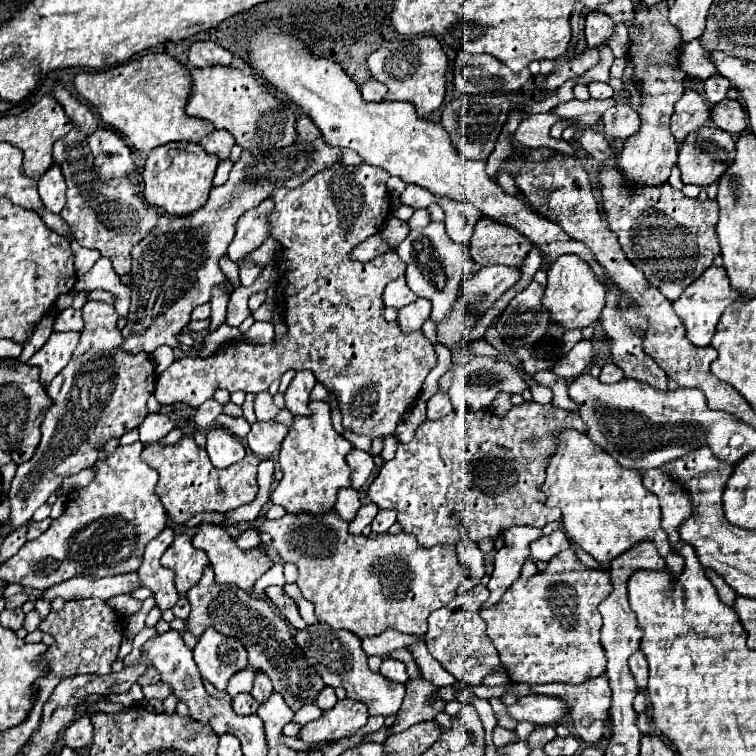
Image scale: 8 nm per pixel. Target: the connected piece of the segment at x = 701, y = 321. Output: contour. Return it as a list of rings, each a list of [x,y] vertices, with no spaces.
[[[711,266],[709,270],[705,270],[701,274],[701,278],[697,278],[697,282],[693,282],[681,294],[681,298],[677,298],[673,302],[673,310],[685,322],[689,342],[695,344],[695,346],[709,346],[709,342],[711,342],[711,338],[715,334],[717,322],[719,322],[719,318],[723,314],[723,310],[729,304],[733,304],[737,298],[739,298],[739,292],[733,290],[733,286],[729,282],[729,276],[727,276],[727,270],[723,266]]]

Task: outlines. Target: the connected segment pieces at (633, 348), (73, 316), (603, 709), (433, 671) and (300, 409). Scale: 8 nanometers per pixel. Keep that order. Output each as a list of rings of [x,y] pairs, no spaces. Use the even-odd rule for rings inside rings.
[[[609,286],[607,292],[607,304],[601,312],[601,326],[607,338],[611,338],[611,354],[613,354],[613,362],[625,372],[625,378],[635,378],[639,382],[649,382],[651,386],[657,386],[659,390],[667,388],[667,374],[655,364],[655,360],[651,356],[647,356],[643,352],[643,344],[641,344],[641,336],[645,330],[645,318],[633,314],[633,312],[617,312],[615,306],[619,302],[619,290],[615,286]]]
[[[65,308],[63,312],[59,312],[53,320],[53,330],[81,330],[83,322],[81,322],[81,310],[73,310],[73,308]]]
[[[601,674],[597,678],[589,678],[583,684],[569,686],[569,684],[541,684],[535,686],[531,692],[537,694],[549,694],[549,696],[559,696],[567,700],[569,714],[573,718],[575,730],[579,738],[585,742],[597,742],[605,730],[605,722],[609,716],[609,682],[607,676]]]
[[[417,646],[417,650],[411,650],[411,654],[415,656],[415,662],[419,664],[421,668],[421,674],[427,682],[431,682],[433,686],[451,686],[455,680],[453,676],[437,662],[431,658],[431,654],[427,652],[427,646]]]
[[[301,370],[295,374],[295,378],[291,380],[289,388],[283,394],[285,406],[291,414],[309,414],[307,404],[309,404],[309,394],[315,382],[317,382],[315,374],[309,370]]]

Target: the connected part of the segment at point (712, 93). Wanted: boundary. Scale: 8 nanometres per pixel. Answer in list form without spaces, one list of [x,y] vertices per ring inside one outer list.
[[[715,74],[715,76],[709,76],[705,80],[705,98],[711,102],[711,104],[717,104],[721,102],[721,98],[727,96],[727,90],[729,90],[729,80],[721,74]]]

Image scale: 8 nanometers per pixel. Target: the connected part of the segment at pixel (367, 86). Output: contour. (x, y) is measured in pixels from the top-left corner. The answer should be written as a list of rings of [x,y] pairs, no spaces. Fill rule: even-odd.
[[[369,78],[365,84],[361,84],[359,90],[361,90],[363,100],[367,100],[367,102],[381,102],[381,100],[385,100],[385,84],[381,84],[381,82],[373,80],[373,78]]]

